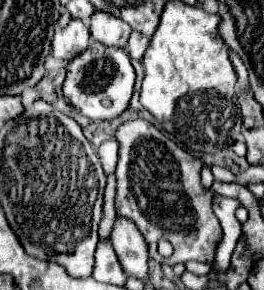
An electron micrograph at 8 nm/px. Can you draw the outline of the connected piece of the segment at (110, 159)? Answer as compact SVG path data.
M108 140L100 146L100 162L106 174L114 172L116 168L116 158L118 158L118 142L116 140Z

